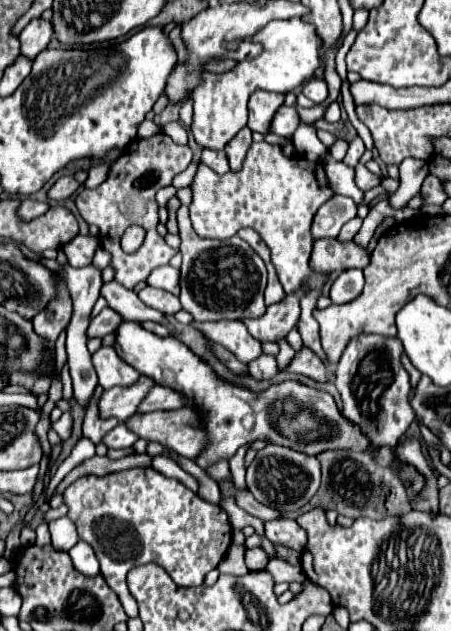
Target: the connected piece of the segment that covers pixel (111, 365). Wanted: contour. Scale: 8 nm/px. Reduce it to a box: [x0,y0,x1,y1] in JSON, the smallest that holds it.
[92,346,138,390]

